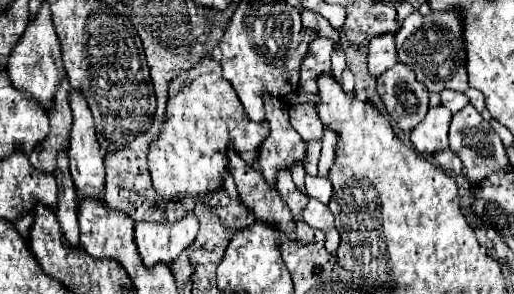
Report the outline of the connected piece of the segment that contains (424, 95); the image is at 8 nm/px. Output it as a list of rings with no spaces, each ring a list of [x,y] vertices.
[[[395,63],[377,77],[377,93],[393,121],[405,133],[423,121],[429,107],[429,91],[405,63]]]

